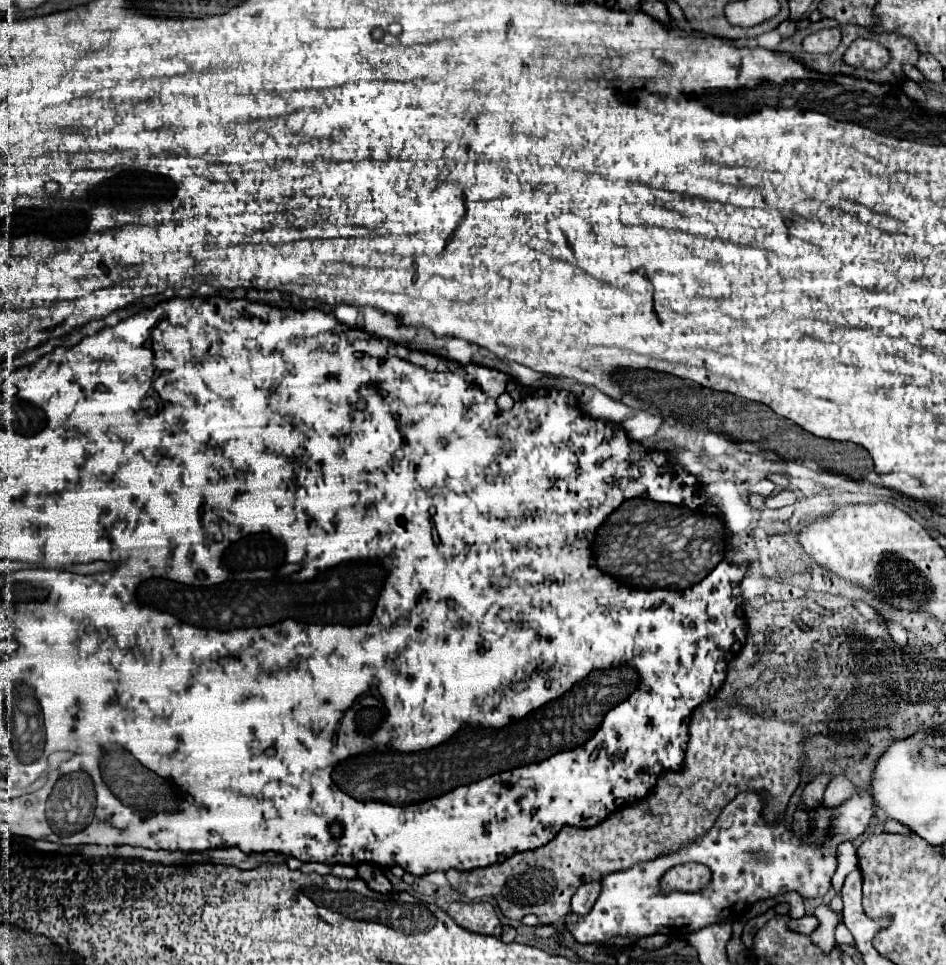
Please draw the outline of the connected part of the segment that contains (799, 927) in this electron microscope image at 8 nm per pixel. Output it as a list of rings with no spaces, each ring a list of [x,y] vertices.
[[[803,916],[799,920],[791,920],[791,928],[801,934],[811,934],[817,928],[817,924],[819,924],[819,920],[815,916]]]

